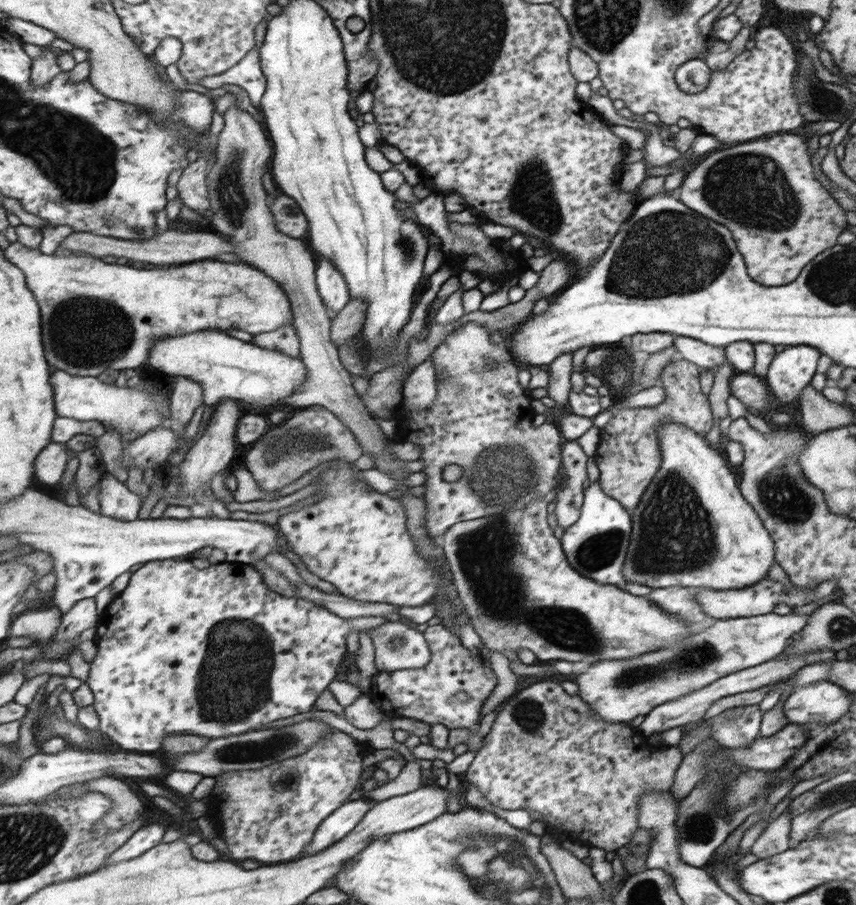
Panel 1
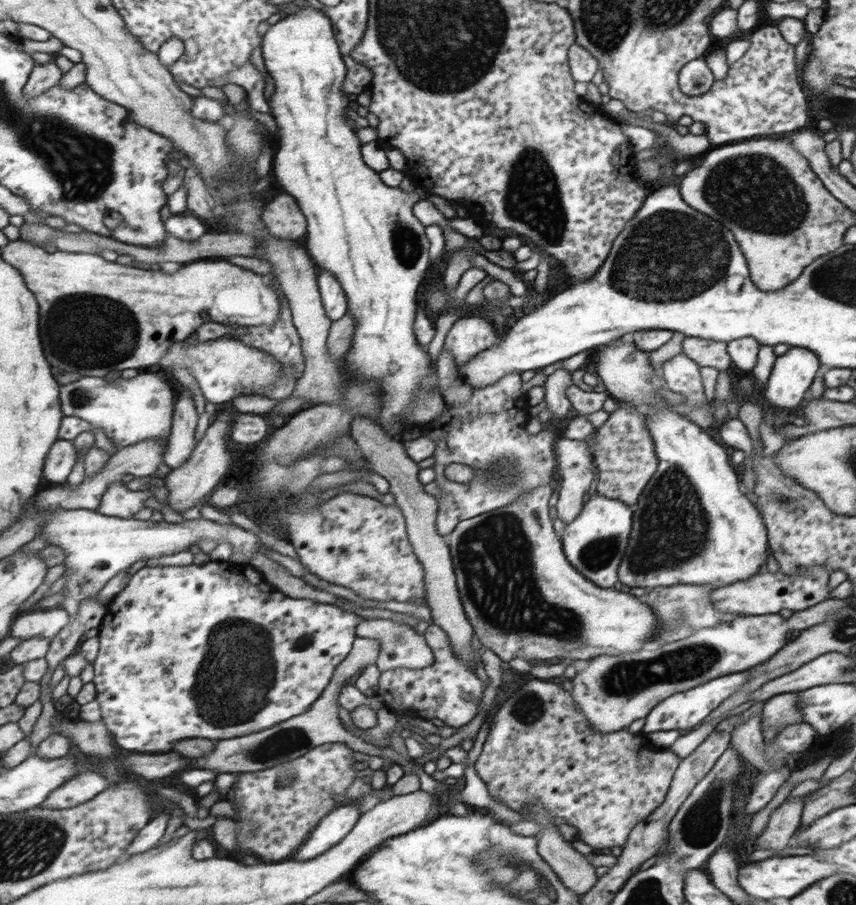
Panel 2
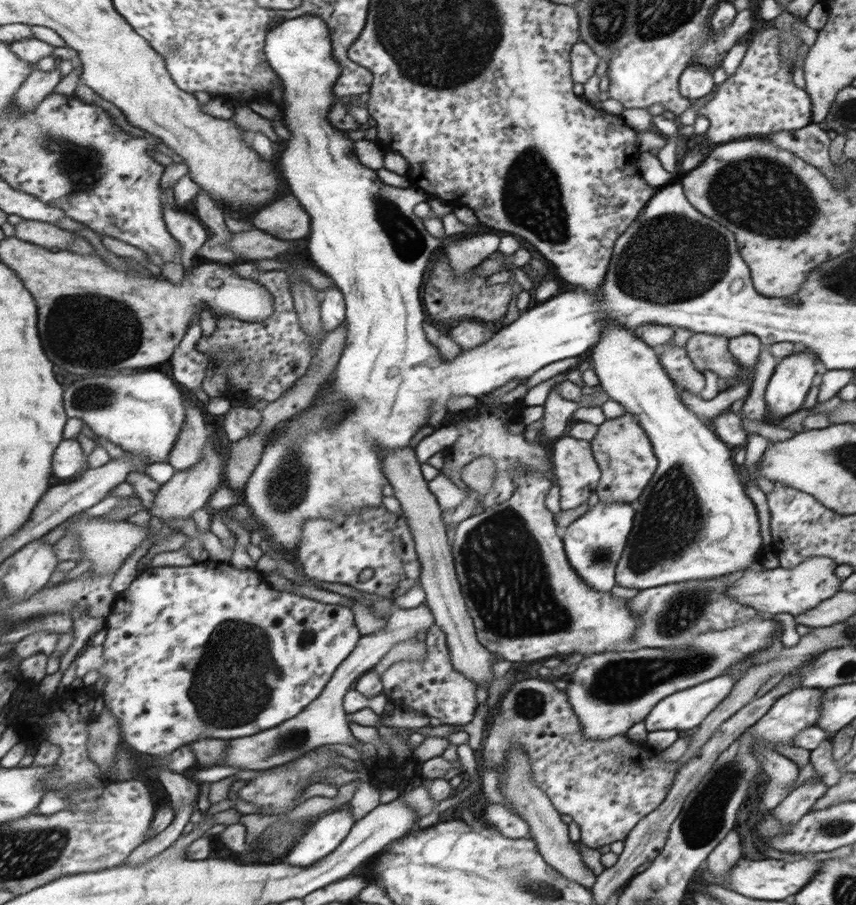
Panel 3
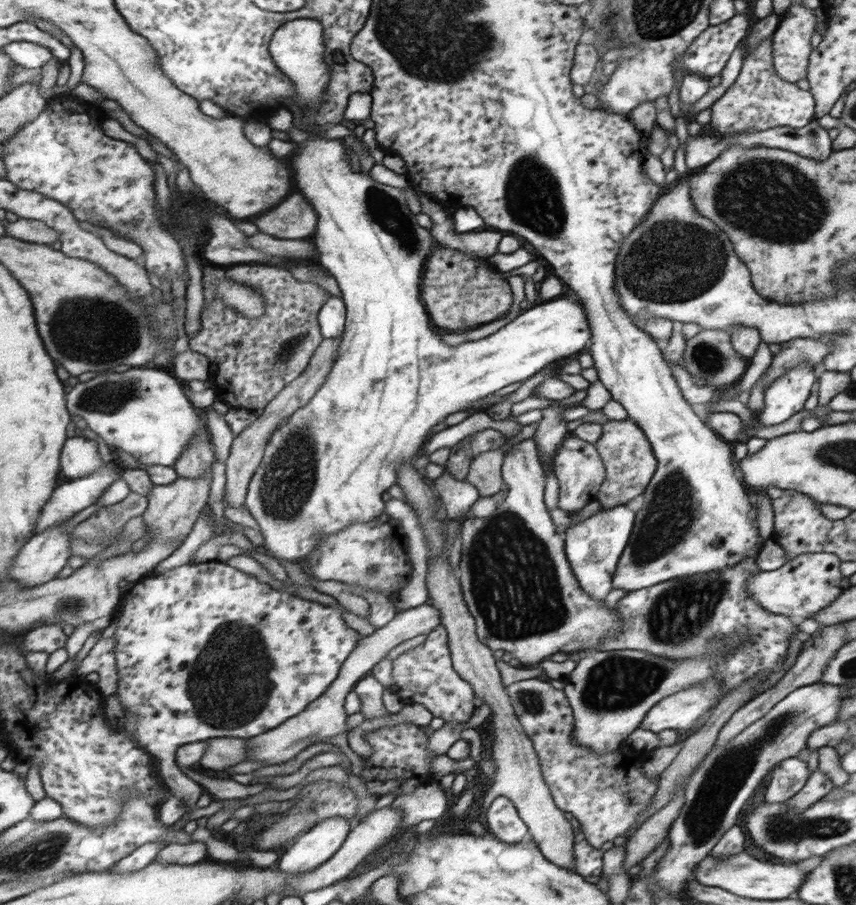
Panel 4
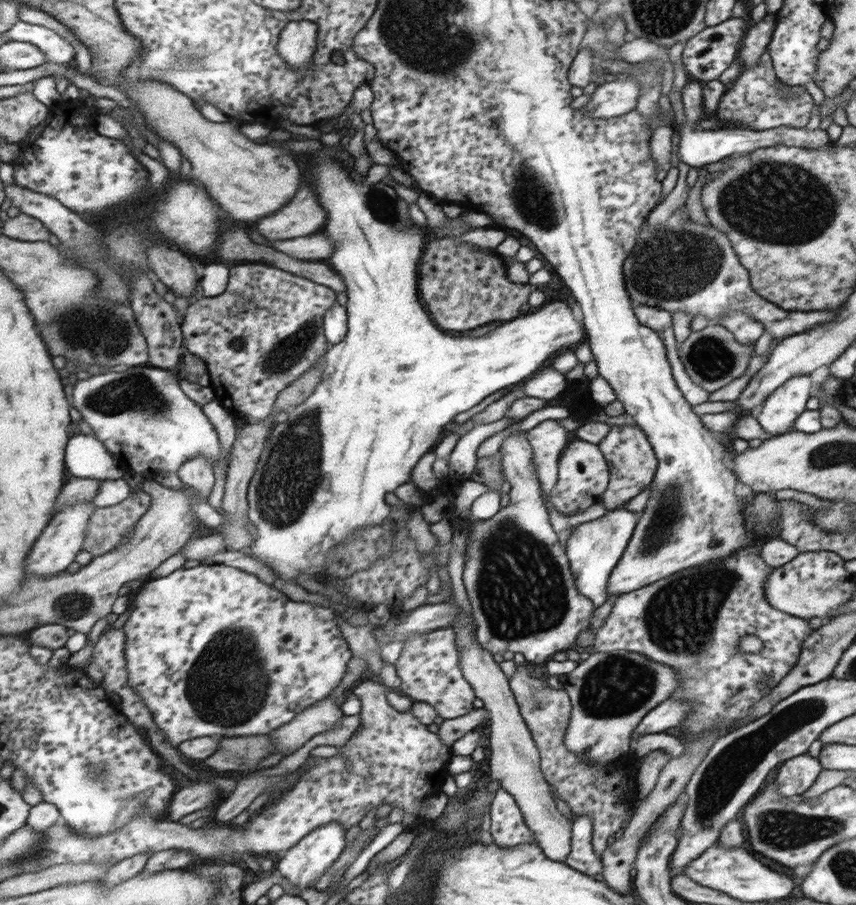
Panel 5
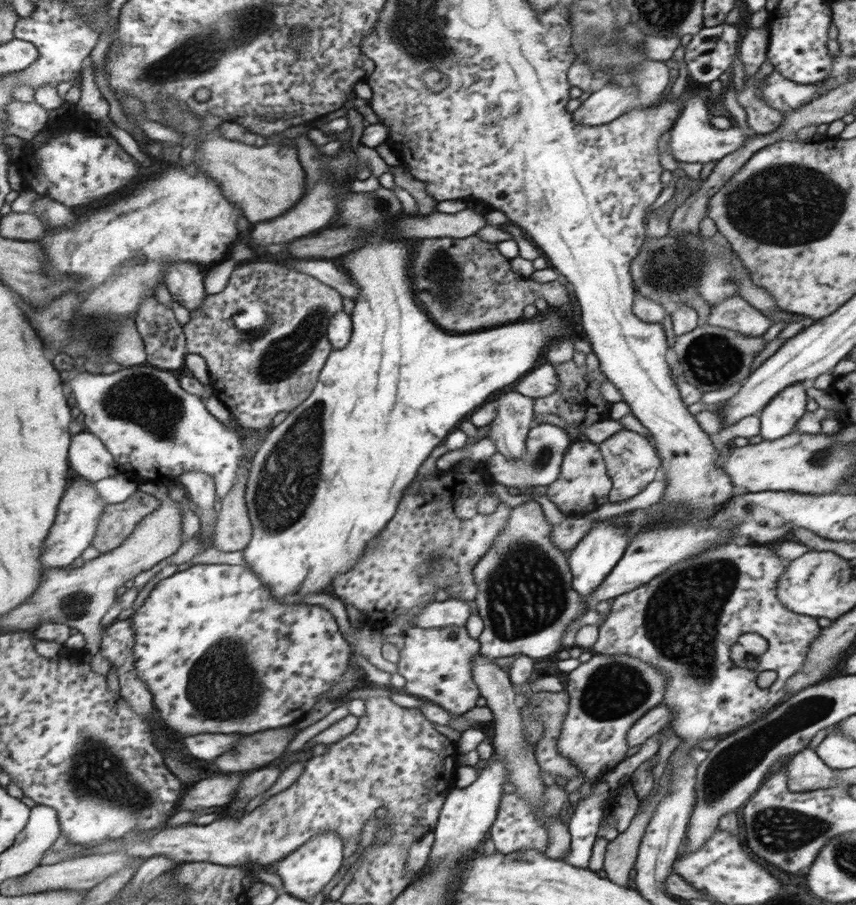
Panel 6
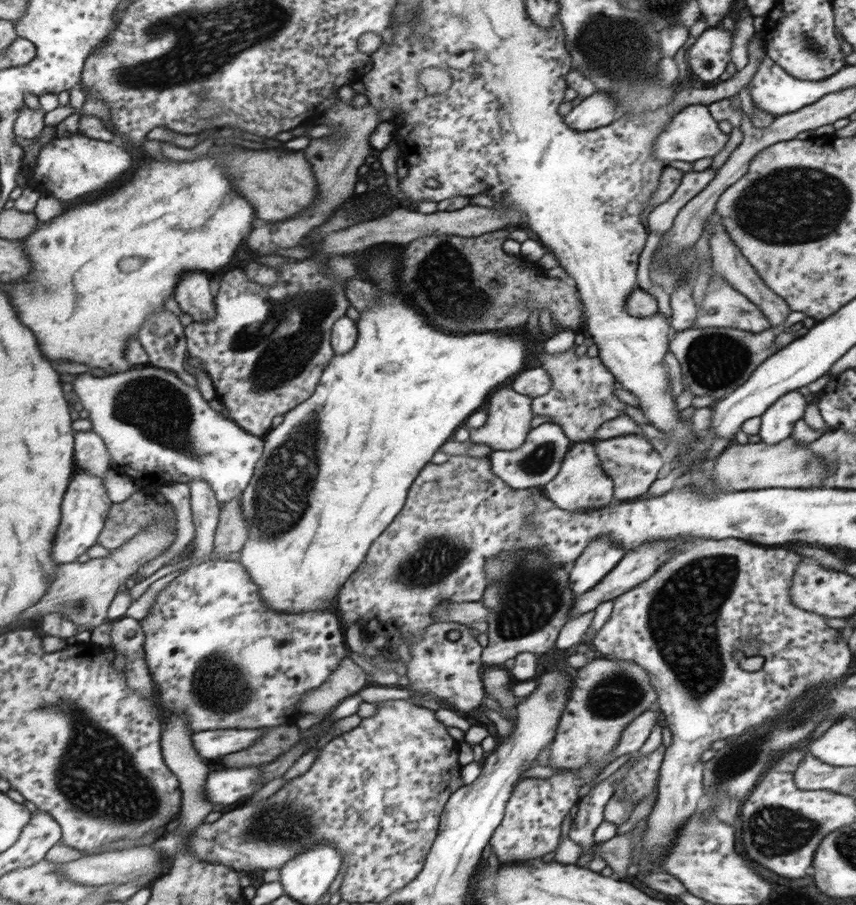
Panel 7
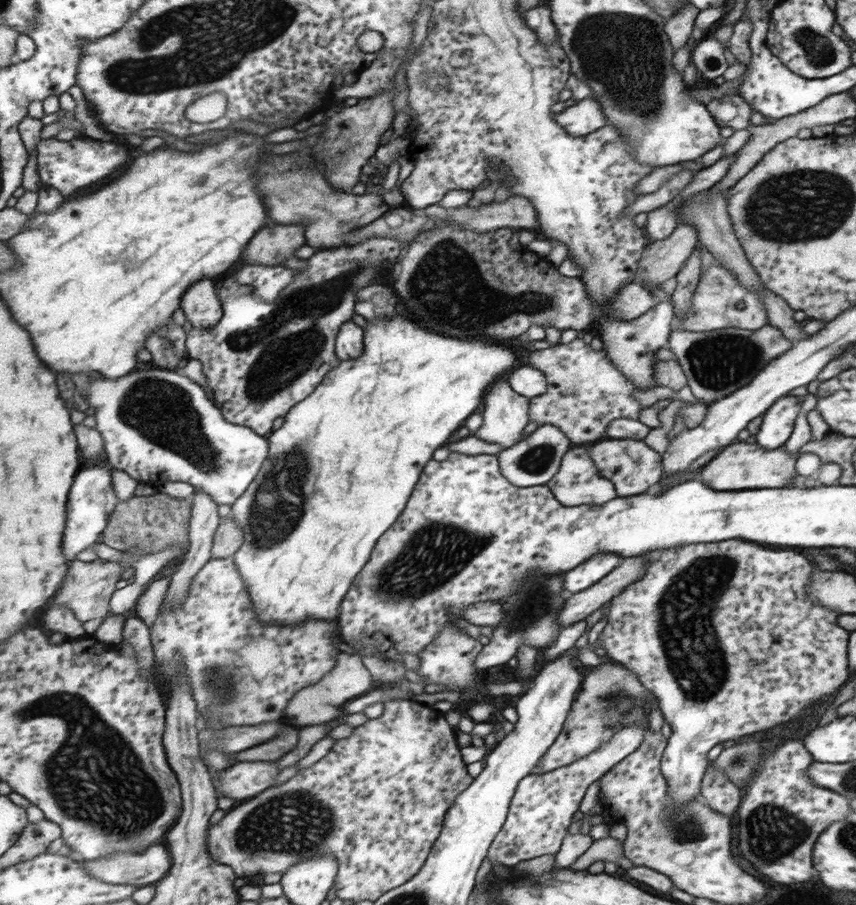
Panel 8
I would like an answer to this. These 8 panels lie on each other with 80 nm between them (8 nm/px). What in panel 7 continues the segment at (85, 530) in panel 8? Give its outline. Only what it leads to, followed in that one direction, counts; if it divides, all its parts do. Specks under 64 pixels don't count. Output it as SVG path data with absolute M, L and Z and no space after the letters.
M79 472L73 478L73 483L69 486L62 502L61 524L52 548L52 557L59 565L75 562L79 556L83 556L97 544L99 534L105 528L105 520L107 520L105 516L109 514L111 506L115 504L104 484L105 477L101 478L90 472Z

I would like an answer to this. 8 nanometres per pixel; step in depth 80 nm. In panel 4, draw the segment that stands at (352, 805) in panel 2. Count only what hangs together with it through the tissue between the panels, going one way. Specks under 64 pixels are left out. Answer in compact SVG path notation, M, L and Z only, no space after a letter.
M329 818L319 822L282 851L278 866L291 874L315 870L336 854L350 833L351 824L347 818Z

